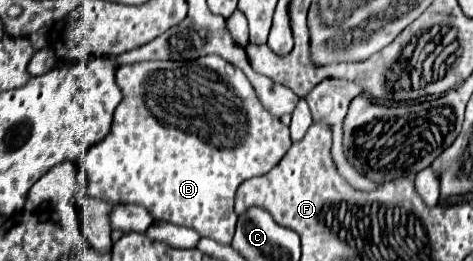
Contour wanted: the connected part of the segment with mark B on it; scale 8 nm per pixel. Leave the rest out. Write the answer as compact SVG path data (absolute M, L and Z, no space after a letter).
M204 56L204 58L198 58L196 62L172 62L172 60L168 60L168 62L124 64L116 72L116 84L120 86L124 98L122 98L122 104L114 112L114 122L112 122L112 130L110 130L108 138L94 144L88 150L88 154L84 154L82 158L76 160L78 170L82 170L86 174L86 196L102 198L102 200L108 200L112 204L140 204L140 206L148 208L150 214L154 216L154 220L158 220L158 222L164 220L164 222L172 222L178 226L188 226L188 228L196 230L202 237L209 237L216 242L230 244L232 236L234 236L234 222L236 222L234 194L244 180L270 172L280 162L280 158L288 152L288 148L292 146L288 126L284 126L276 116L272 116L262 106L252 84L244 76L244 72L240 68L232 66L230 62L222 60L220 56Z

